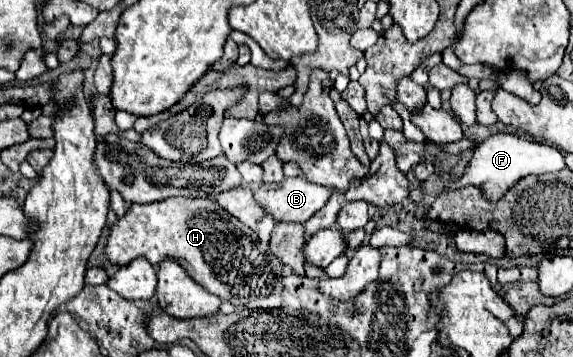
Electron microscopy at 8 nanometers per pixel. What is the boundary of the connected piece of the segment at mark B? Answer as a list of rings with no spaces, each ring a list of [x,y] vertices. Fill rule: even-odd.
[[[303,176],[285,178],[281,184],[261,184],[253,190],[257,204],[275,222],[307,222],[331,196],[331,188],[309,182]]]

